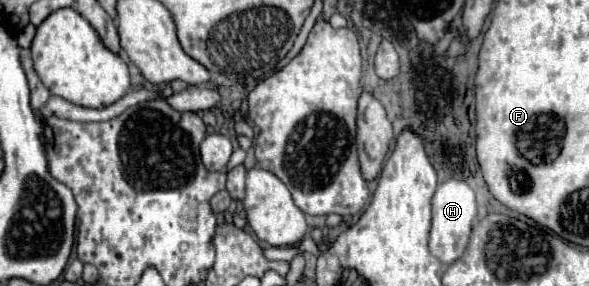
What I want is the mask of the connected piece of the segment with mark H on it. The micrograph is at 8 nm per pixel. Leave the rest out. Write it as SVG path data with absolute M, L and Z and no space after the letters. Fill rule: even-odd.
M448 179L436 187L436 193L432 195L432 227L430 227L430 253L440 259L442 263L456 261L470 239L472 223L476 219L476 197L474 191L468 187L468 183L460 179Z

